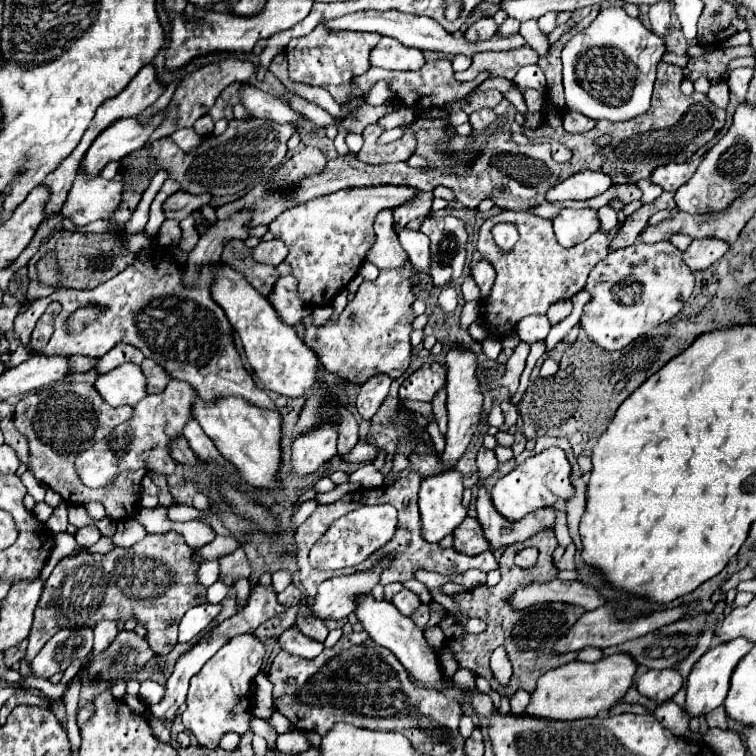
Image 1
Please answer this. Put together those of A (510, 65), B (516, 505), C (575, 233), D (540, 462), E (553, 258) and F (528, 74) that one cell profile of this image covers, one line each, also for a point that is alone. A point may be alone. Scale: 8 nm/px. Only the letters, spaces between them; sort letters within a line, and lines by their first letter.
A
B D
C
E
F

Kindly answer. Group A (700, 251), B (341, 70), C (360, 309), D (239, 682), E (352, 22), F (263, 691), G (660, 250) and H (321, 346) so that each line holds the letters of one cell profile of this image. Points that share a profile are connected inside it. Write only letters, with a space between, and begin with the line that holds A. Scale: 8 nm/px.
A
B
C H
D
E
F
G

